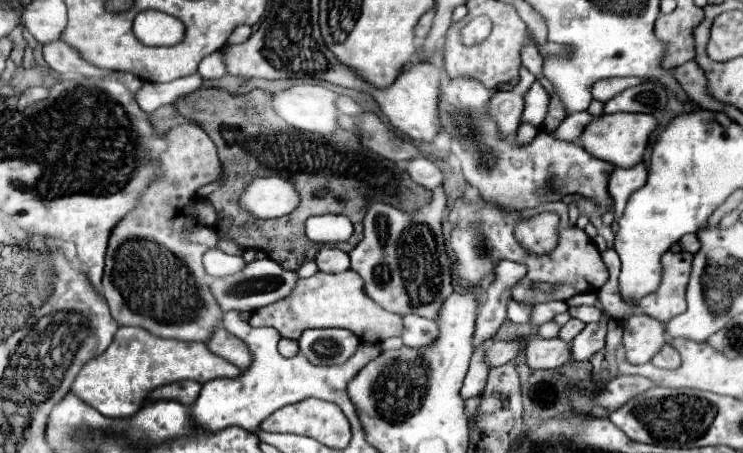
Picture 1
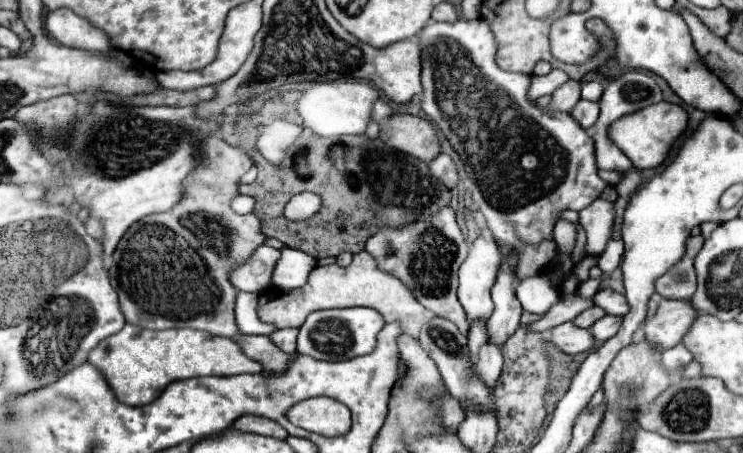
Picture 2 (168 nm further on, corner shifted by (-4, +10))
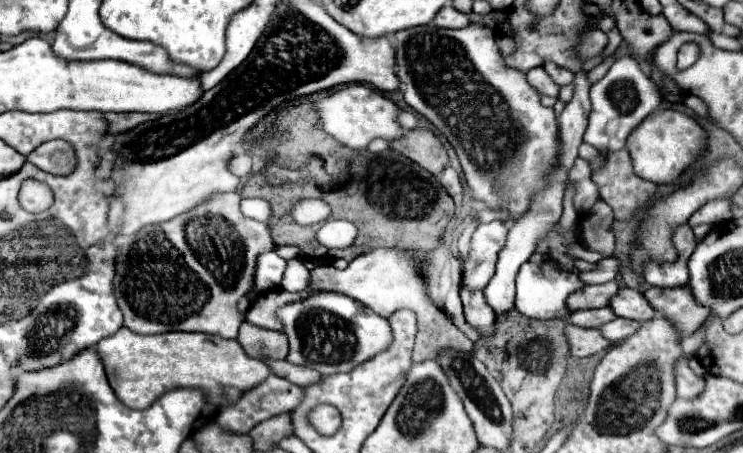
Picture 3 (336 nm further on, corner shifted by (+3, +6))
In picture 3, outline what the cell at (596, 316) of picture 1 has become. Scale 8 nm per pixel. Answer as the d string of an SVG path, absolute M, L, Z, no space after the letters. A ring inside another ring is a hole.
M630 287L620 289L610 299L610 307L614 309L614 313L618 317L624 317L624 319L648 321L648 319L652 319L656 315L656 311L650 307L646 297L638 289L630 289Z

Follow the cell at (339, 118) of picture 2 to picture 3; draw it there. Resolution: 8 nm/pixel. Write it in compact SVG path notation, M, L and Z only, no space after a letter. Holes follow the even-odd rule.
M346 85L334 93L328 91L314 103L314 109L318 113L322 129L350 149L364 149L376 137L392 141L394 137L402 135L402 127L396 123L398 105L368 85Z

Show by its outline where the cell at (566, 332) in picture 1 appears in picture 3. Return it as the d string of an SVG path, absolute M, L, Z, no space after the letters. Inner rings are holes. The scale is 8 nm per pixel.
M602 307L602 309L586 309L586 311L578 311L570 315L570 323L578 325L578 327L588 327L588 329L596 329L600 325L604 325L606 321L612 321L616 315L610 307Z

